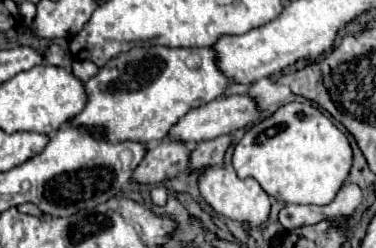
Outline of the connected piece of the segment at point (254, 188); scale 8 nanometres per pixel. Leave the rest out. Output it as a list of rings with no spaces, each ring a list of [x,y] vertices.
[[[210,167],[210,169],[206,169],[198,185],[200,185],[200,193],[202,193],[204,201],[218,215],[224,215],[232,221],[240,221],[240,223],[254,227],[254,225],[262,225],[270,215],[270,197],[260,187],[260,183],[254,179],[238,179],[232,167],[220,167],[220,169]]]

